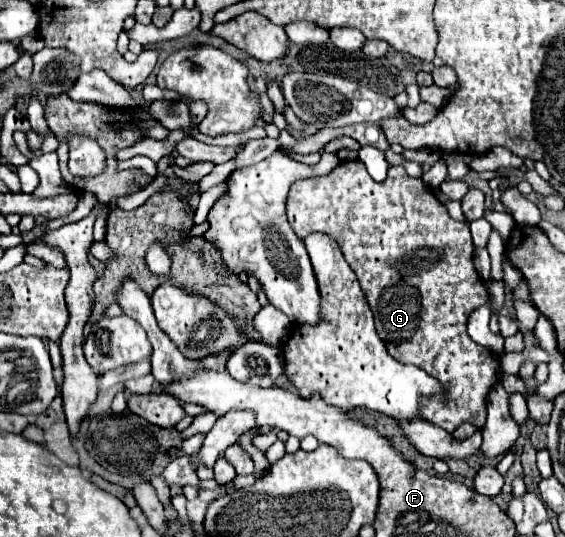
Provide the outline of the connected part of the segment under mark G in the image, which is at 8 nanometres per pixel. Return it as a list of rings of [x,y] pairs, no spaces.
[[[360,160],[340,162],[328,176],[296,180],[290,188],[286,210],[288,222],[298,238],[304,240],[312,232],[324,232],[340,244],[374,312],[376,332],[386,344],[388,354],[400,362],[422,368],[442,384],[444,394],[428,396],[428,400],[420,404],[420,416],[450,434],[464,422],[482,430],[486,424],[486,398],[498,384],[500,360],[492,350],[476,344],[466,332],[468,316],[488,302],[488,292],[472,262],[474,244],[468,222],[452,220],[430,188],[422,180],[410,178],[402,166],[390,166],[388,178],[374,182]]]

